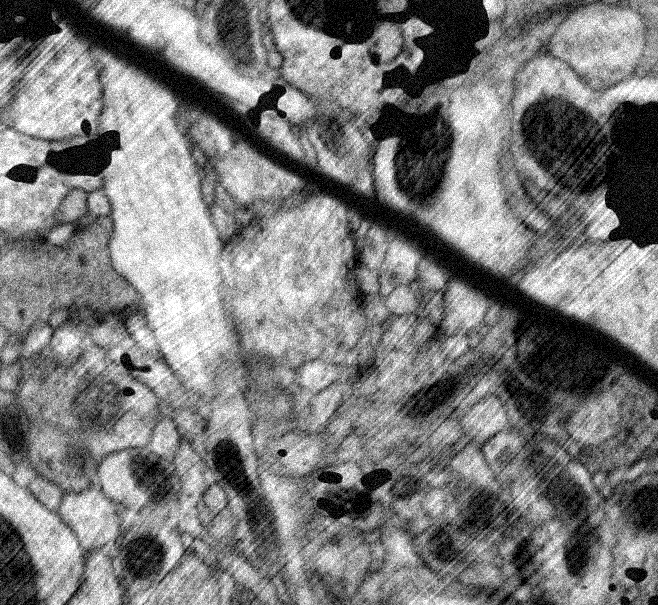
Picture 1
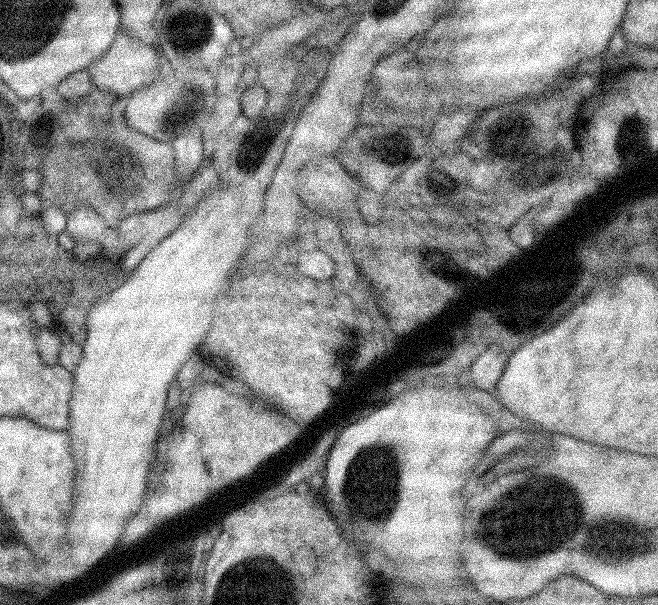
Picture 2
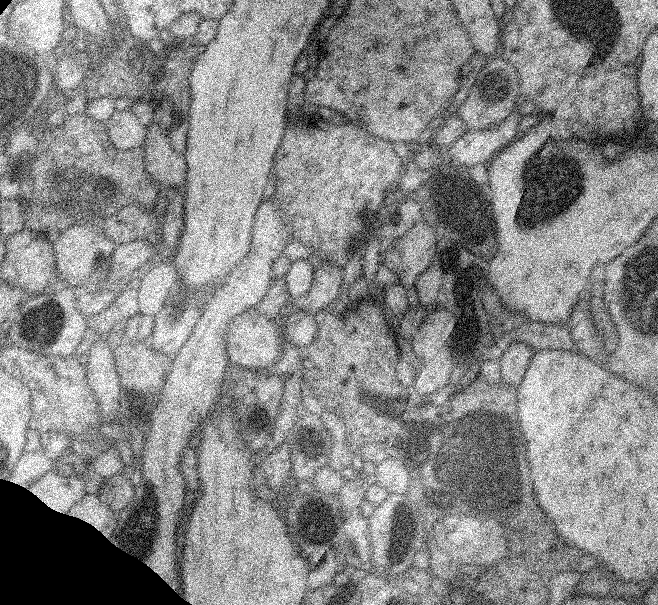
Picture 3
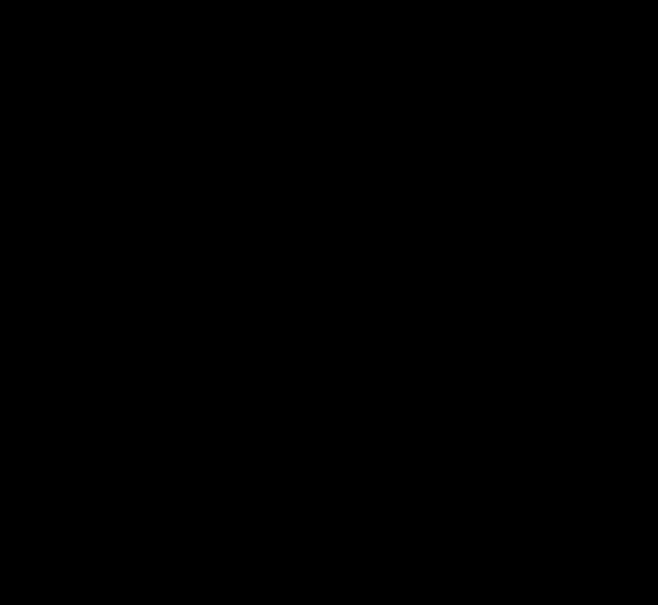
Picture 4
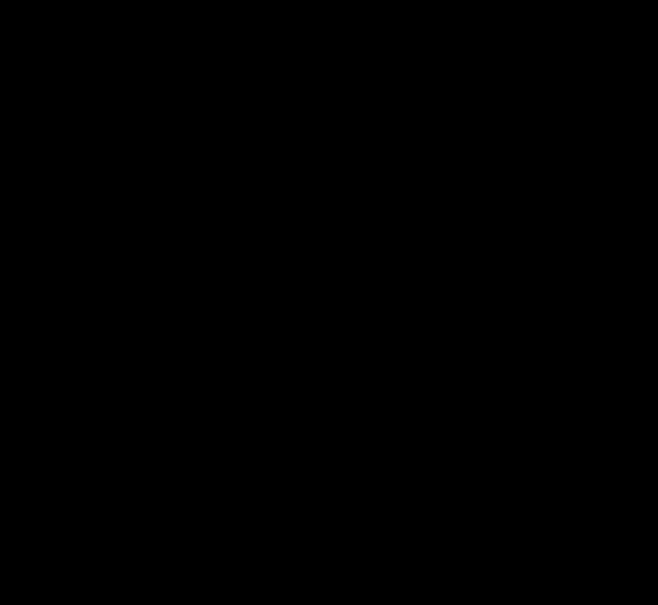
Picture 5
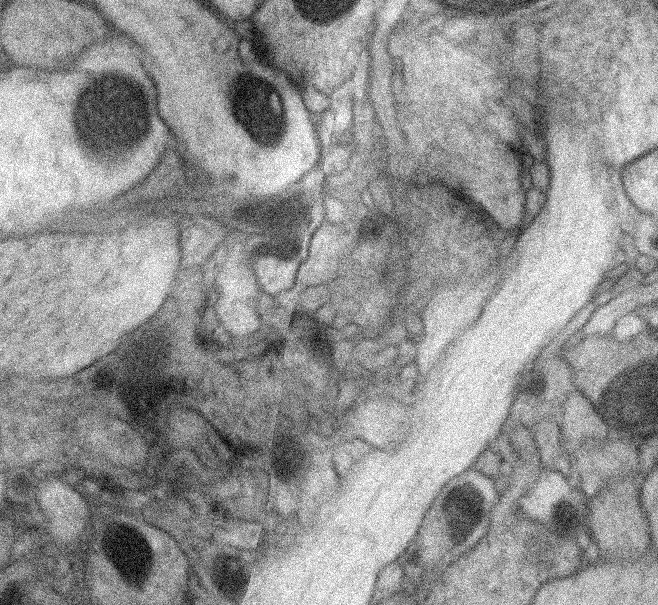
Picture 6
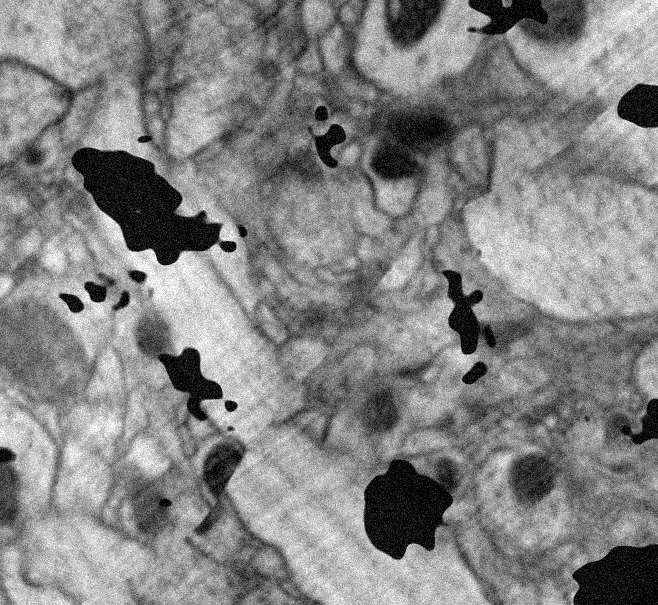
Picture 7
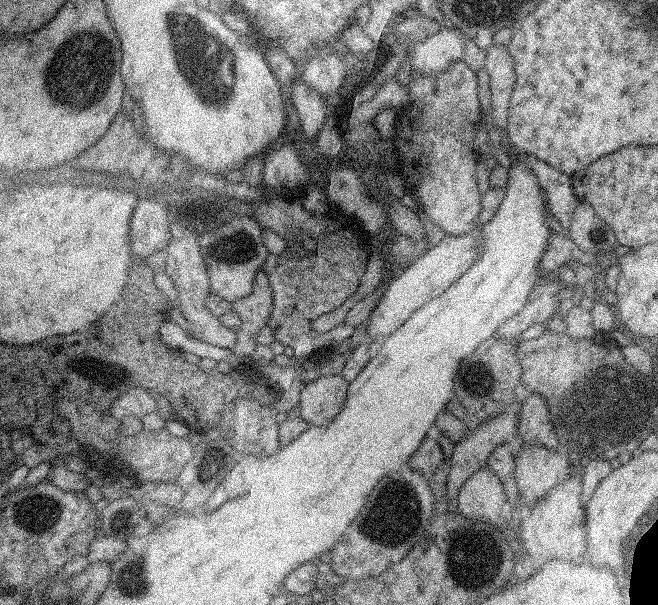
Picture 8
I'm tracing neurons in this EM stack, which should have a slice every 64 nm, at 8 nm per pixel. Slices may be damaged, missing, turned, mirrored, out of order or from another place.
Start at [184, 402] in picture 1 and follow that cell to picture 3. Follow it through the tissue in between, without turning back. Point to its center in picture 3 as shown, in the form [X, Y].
[165, 167]

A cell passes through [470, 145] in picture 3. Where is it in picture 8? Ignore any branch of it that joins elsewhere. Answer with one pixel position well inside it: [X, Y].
[311, 110]

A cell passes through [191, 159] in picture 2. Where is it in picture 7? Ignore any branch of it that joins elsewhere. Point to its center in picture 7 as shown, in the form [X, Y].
[135, 419]

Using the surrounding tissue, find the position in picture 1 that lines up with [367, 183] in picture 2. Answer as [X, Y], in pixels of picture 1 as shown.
[342, 464]

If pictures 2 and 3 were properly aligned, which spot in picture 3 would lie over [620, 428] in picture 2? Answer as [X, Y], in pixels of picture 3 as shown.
[636, 417]

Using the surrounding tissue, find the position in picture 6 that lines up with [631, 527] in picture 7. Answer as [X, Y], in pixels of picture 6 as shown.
[24, 588]

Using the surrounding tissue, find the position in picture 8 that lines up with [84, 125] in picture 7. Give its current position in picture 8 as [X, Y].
[556, 205]

